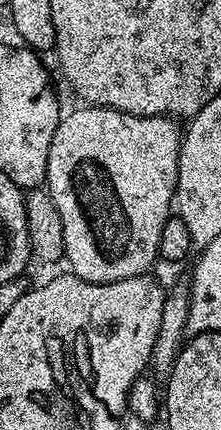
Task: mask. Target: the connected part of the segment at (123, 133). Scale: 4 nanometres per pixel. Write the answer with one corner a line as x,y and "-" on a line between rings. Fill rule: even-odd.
77,106
74,112
66,111
62,115
59,126
55,130
55,138
51,138
51,150
47,158
47,190
55,202
55,210
59,210
59,218
63,218
63,242
65,243
65,260
70,264
72,275
92,284
110,284
123,278
144,276
150,271
153,260
158,259
159,238
163,235
163,226
169,221
175,208
177,194
177,175
179,174
179,150
183,128
174,117
167,116
136,116
120,112
114,108
96,106

